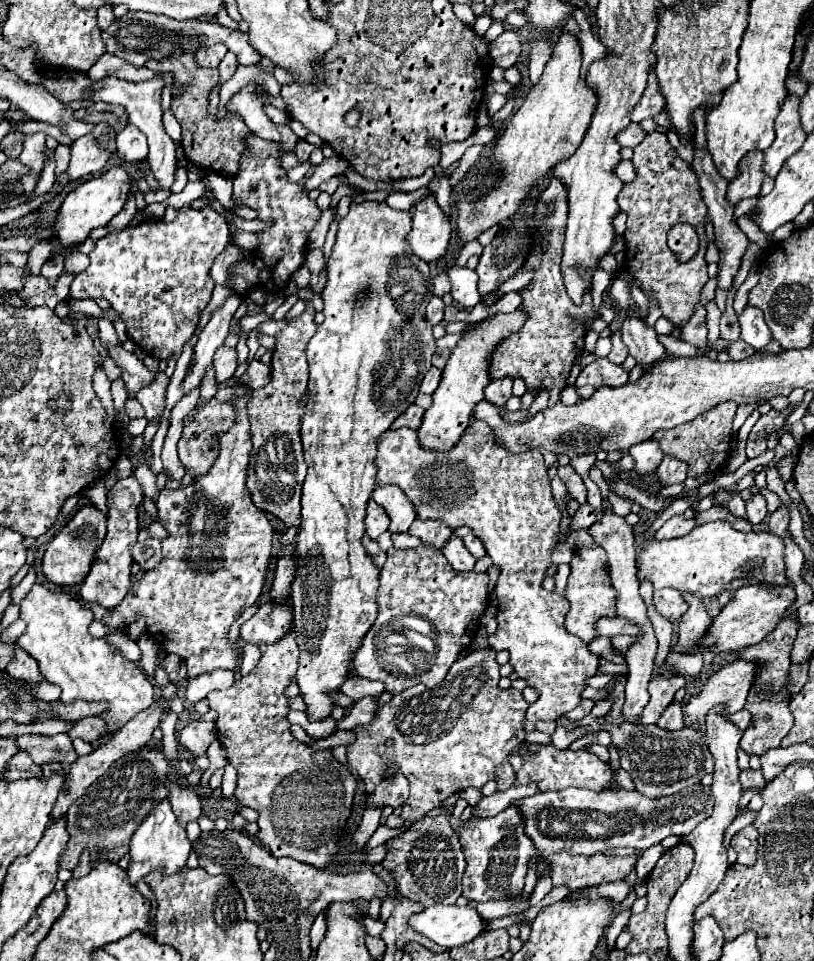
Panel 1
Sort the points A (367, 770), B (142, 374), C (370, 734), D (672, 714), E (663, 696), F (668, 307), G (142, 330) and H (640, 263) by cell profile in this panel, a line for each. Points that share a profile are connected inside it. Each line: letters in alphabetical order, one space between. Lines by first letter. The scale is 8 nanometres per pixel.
A C
B
D
E
F H
G

